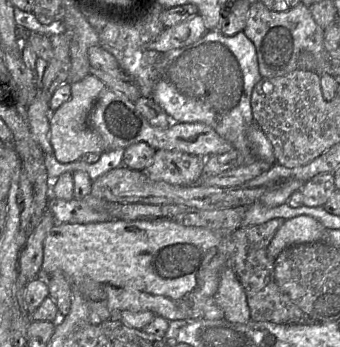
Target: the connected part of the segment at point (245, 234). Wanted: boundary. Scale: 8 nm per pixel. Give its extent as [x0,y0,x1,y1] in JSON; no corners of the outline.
[223,219,305,325]

